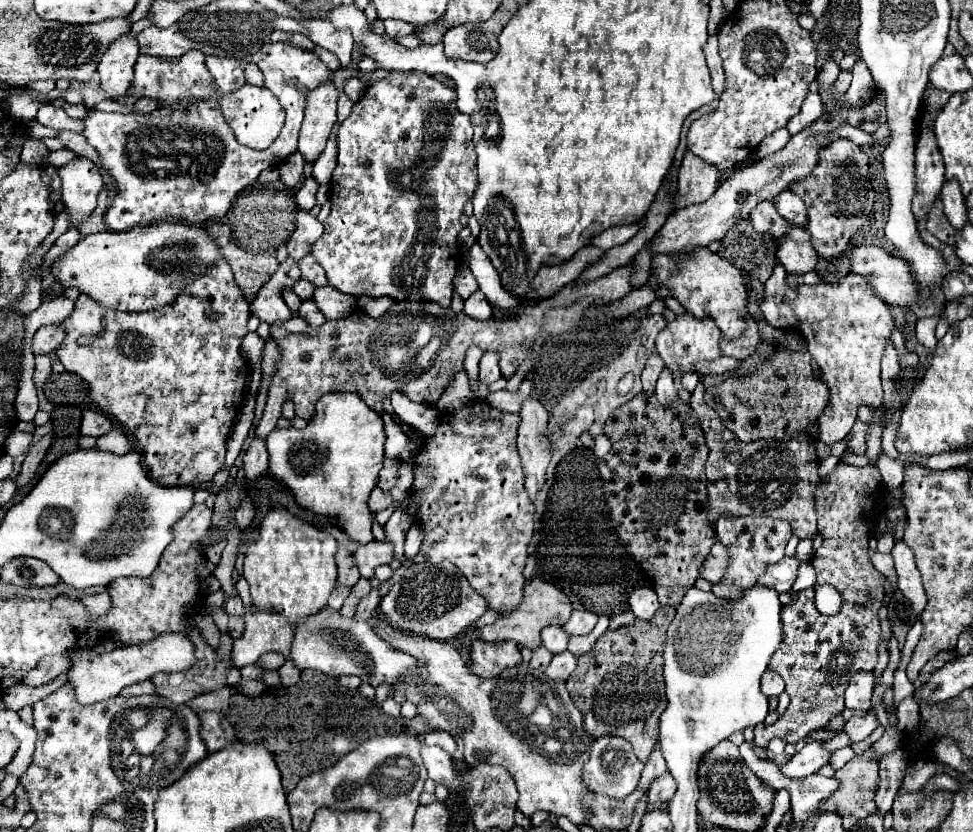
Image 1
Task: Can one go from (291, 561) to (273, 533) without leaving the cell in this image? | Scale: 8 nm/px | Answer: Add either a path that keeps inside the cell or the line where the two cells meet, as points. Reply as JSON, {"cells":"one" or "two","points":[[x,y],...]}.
{"cells":"one","points":[[278,549]]}

